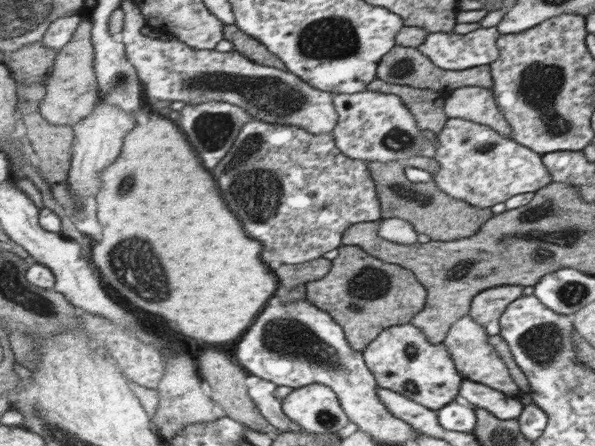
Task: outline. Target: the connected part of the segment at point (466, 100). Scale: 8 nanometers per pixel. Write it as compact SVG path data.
M460 87L446 93L445 114L449 118L462 118L486 124L508 138L513 131L502 115L493 92L485 87Z

